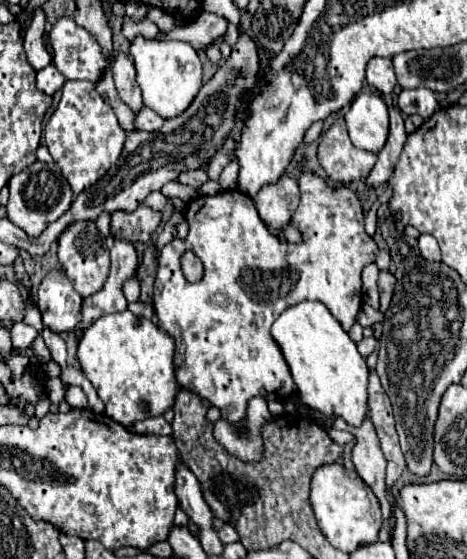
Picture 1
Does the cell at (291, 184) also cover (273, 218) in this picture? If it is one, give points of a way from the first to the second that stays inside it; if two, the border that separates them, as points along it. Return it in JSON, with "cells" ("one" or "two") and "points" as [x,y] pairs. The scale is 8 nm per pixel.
{"cells":"one","points":[[286,201]]}

